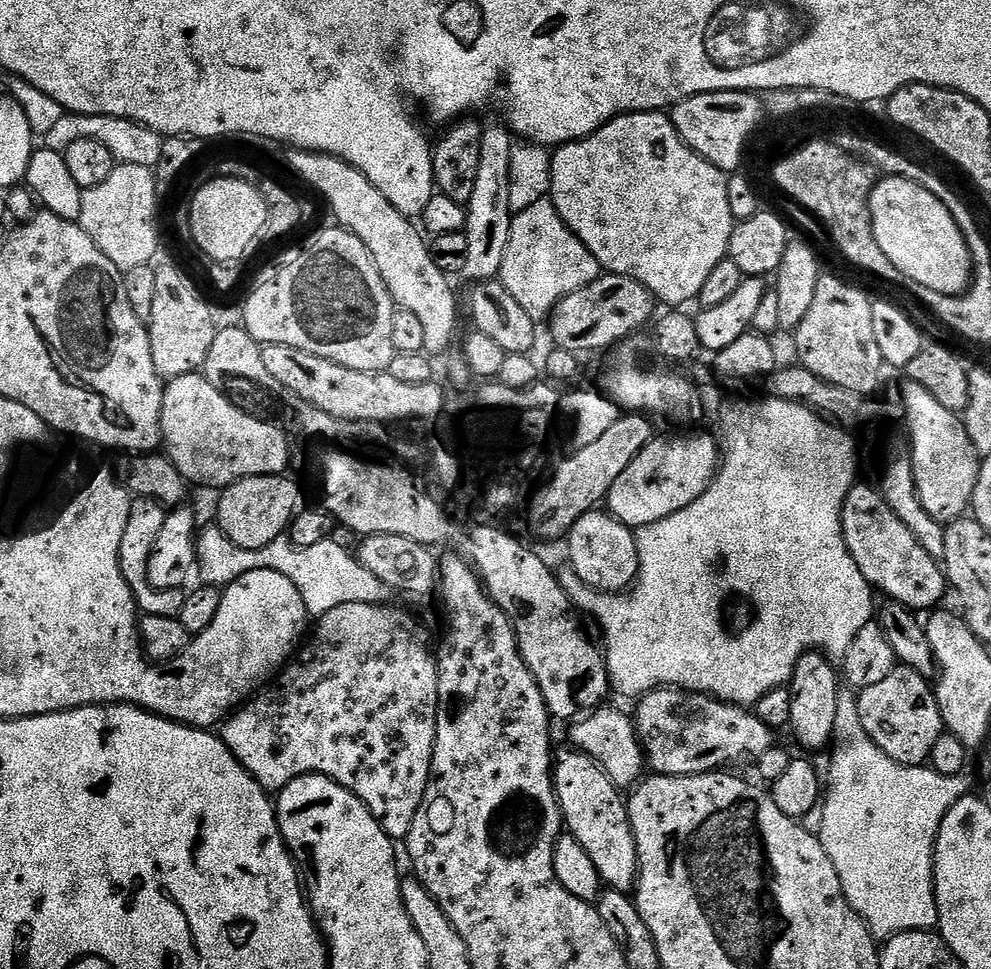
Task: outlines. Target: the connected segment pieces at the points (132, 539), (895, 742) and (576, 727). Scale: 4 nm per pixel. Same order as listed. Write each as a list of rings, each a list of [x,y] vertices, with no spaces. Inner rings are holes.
[[[143,498],[133,499],[130,506],[130,518],[126,522],[126,530],[122,534],[120,547],[120,569],[126,578],[132,592],[136,595],[136,607],[144,616],[174,616],[179,617],[184,605],[185,593],[181,589],[158,590],[150,586],[147,578],[147,566],[150,563],[150,554],[162,531],[165,505],[156,500]]]
[[[893,668],[882,682],[859,689],[856,705],[863,735],[875,742],[882,754],[907,768],[927,765],[932,759],[934,742],[946,732],[933,685],[929,677],[918,674],[918,670]]]
[[[601,706],[577,719],[571,725],[571,743],[581,752],[594,758],[598,766],[621,790],[631,790],[645,779],[646,776],[646,753],[639,732],[636,730],[635,719],[628,716],[620,708],[608,708]],[[645,768],[645,772],[644,772]]]

